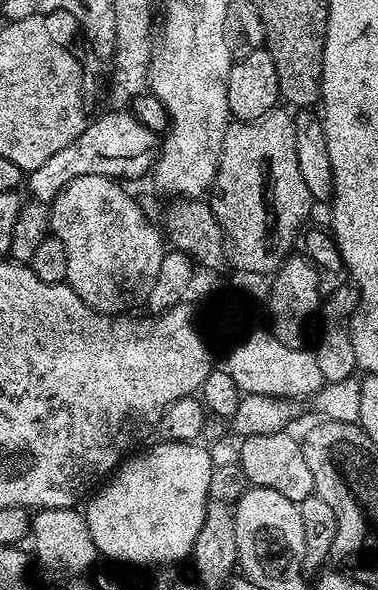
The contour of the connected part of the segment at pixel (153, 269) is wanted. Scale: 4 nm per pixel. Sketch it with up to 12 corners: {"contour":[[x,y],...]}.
{"contour":[[113,177],[49,203],[65,284],[122,315],[152,291],[164,233]]}

